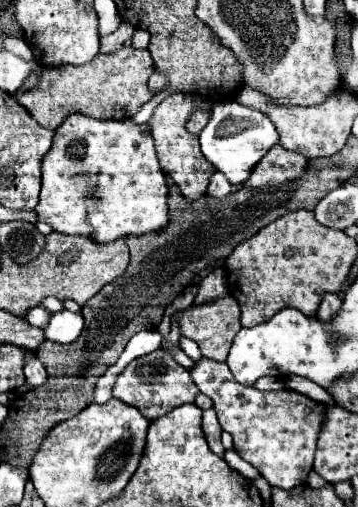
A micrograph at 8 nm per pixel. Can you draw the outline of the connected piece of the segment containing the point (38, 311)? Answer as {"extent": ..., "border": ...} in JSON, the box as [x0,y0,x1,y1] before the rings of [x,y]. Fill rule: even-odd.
{"extent":[25,305,49,329],"border":[[[39,305],[39,307],[33,307],[33,309],[25,315],[25,319],[27,319],[31,325],[37,325],[39,329],[45,327],[45,319],[47,319],[47,317],[49,317],[49,311],[47,311],[45,307],[41,307],[41,305]]]}

